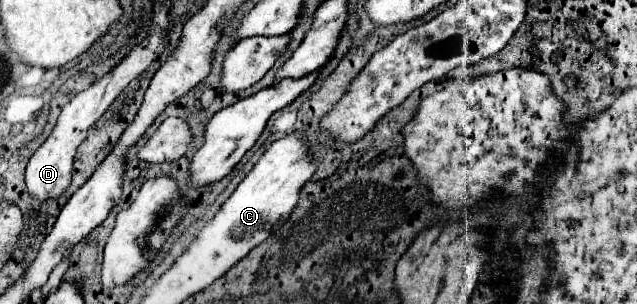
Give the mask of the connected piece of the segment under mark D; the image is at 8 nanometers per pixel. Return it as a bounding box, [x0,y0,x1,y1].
[25,25,163,202]

